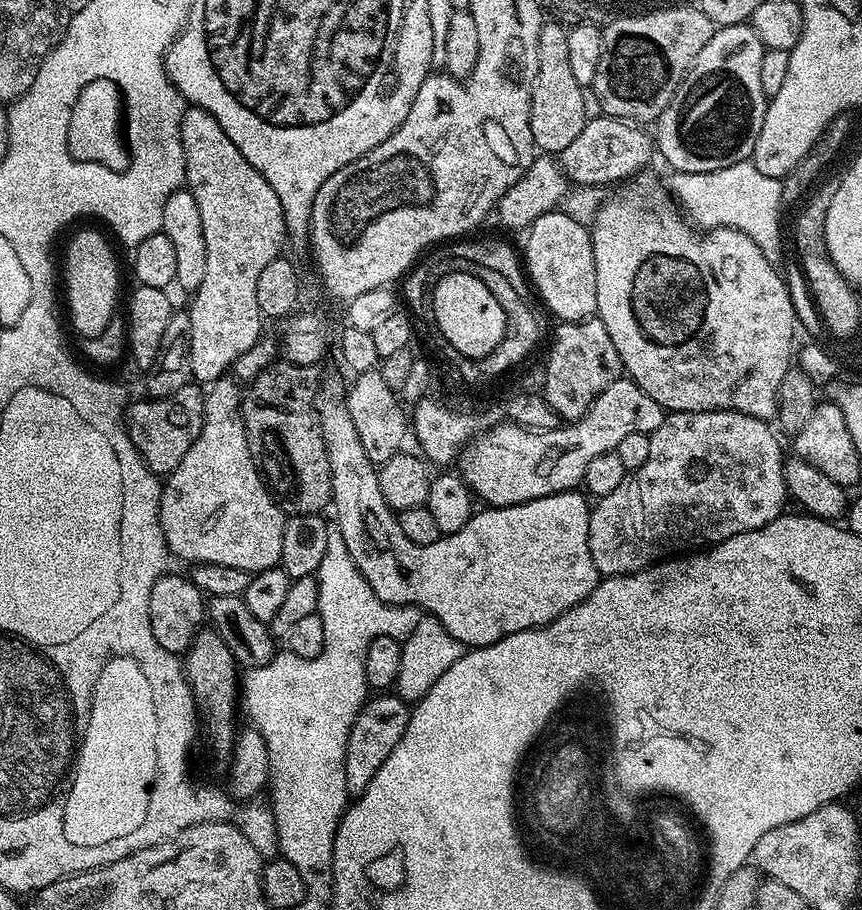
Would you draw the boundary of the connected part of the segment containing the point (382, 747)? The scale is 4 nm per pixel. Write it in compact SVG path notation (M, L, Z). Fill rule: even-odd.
M396 694L373 695L360 709L346 746L346 786L349 793L359 794L366 790L366 786L370 786L370 778L378 774L382 762L390 758L402 734L406 734L409 715L409 705Z

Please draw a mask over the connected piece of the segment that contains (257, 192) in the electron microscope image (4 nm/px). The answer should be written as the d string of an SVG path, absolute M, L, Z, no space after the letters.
M185 107L182 126L182 150L184 151L184 178L187 191L194 194L194 202L198 202L198 215L202 217L202 234L206 237L206 278L202 286L191 297L192 308L187 309L190 318L188 342L190 344L190 370L192 380L201 385L210 386L221 379L224 372L233 367L246 350L250 350L262 339L260 333L260 307L258 306L258 278L262 269L270 262L281 259L280 252L286 248L288 227L282 214L282 202L278 202L278 194L274 194L274 186L266 182L266 178L230 142L226 130L222 130L211 114L204 108Z

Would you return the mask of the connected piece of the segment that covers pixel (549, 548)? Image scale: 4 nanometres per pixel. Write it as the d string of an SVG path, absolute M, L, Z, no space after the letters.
M323 381L318 393L318 419L326 442L326 456L330 458L330 508L336 511L335 527L342 534L342 542L346 542L346 550L350 550L354 566L358 566L370 590L384 604L413 604L421 613L436 616L460 644L473 649L490 646L504 636L527 628L541 628L582 602L600 583L602 577L594 566L594 558L590 558L590 504L584 501L583 491L559 492L505 508L488 506L483 509L485 512L473 514L462 530L441 535L433 544L415 544L402 534L397 513L382 498L380 473L377 465L366 458L358 430L354 430L343 383Z

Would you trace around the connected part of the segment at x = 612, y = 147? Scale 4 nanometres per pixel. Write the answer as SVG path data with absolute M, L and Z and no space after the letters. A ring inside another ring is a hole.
M593 115L582 126L582 134L558 153L560 168L573 185L599 189L600 184L619 185L627 178L645 171L644 168L654 160L654 140L643 132L643 127L633 126L629 121L616 116Z

